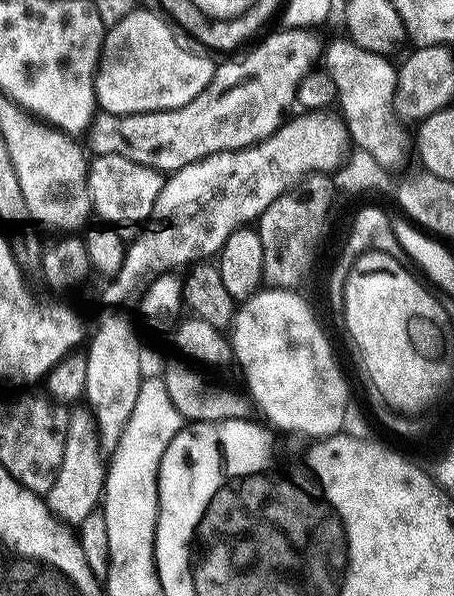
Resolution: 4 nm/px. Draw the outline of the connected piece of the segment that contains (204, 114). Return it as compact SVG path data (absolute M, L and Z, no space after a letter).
M280 28L274 34L269 34L254 50L246 49L242 58L233 58L216 67L213 78L187 104L178 110L156 110L146 114L107 114L94 113L87 129L89 136L88 149L94 155L118 154L127 160L135 160L144 166L150 166L162 172L172 172L183 168L187 164L195 164L212 154L227 152L228 150L242 150L248 146L255 146L263 139L271 137L286 121L292 107L297 101L297 92L301 88L305 77L322 61L323 46L318 31L313 28L294 30Z

